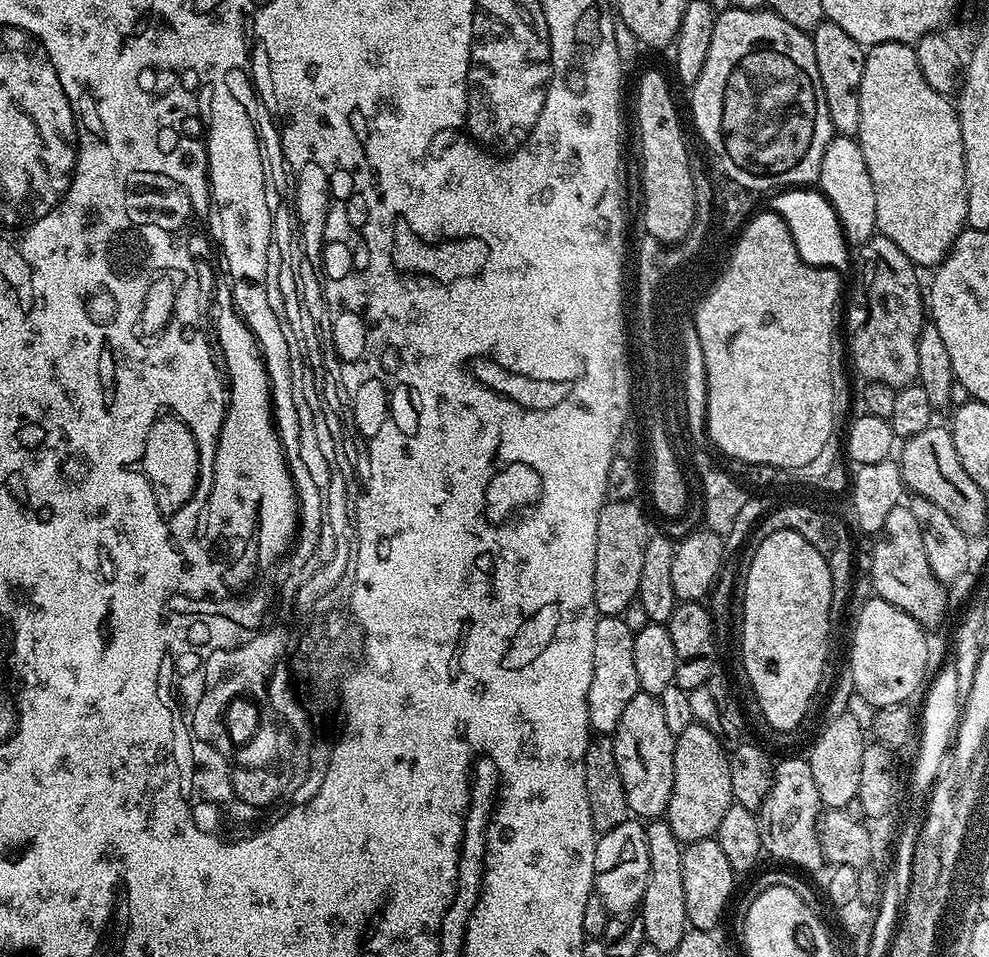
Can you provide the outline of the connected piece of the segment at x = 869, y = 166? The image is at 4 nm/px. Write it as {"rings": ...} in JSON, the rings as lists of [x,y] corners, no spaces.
{"rings":[[[898,42],[873,44],[867,49],[860,105],[862,122],[858,139],[862,158],[866,158],[866,170],[870,170],[870,182],[874,182],[874,206],[879,235],[890,238],[890,242],[894,242],[894,246],[898,246],[898,250],[902,250],[902,254],[906,254],[913,265],[921,269],[935,269],[948,257],[952,243],[959,238],[968,222],[966,170],[957,109],[949,97],[938,94],[938,90],[934,90],[934,86],[922,78],[915,47]]]}

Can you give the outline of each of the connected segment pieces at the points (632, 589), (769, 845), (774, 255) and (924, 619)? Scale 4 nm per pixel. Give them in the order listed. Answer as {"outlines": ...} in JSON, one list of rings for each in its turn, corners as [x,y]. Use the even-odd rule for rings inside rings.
{"outlines":[[[[630,501],[612,502],[600,518],[596,539],[594,602],[600,616],[623,616],[632,601],[639,597],[645,555],[644,522],[638,504]]],[[[807,759],[784,760],[781,764],[779,761],[774,768],[772,791],[758,809],[763,851],[767,855],[769,852],[776,860],[785,860],[788,863],[785,865],[796,870],[805,868],[808,872],[816,872],[820,867],[825,867],[826,861],[816,833],[816,822],[821,811],[818,786],[814,783],[814,774],[810,774]]],[[[757,211],[739,229],[735,237],[736,247],[731,249],[735,257],[732,267],[724,276],[724,284],[708,296],[708,304],[699,310],[699,328],[704,336],[704,352],[708,352],[708,372],[712,372],[712,432],[716,440],[723,444],[728,452],[736,456],[747,457],[748,460],[767,460],[775,464],[796,465],[804,460],[812,460],[816,452],[820,452],[820,444],[824,444],[824,436],[834,427],[832,415],[836,412],[836,388],[832,385],[832,343],[836,340],[836,319],[842,316],[842,292],[840,296],[841,273],[834,268],[819,268],[808,264],[798,254],[798,246],[794,246],[794,238],[790,234],[790,226],[777,212]]],[[[906,506],[890,510],[890,515],[882,526],[882,530],[875,537],[876,545],[872,548],[872,588],[879,599],[898,606],[898,610],[906,610],[922,625],[936,624],[944,616],[948,608],[949,589],[941,584],[940,579],[930,570],[930,562],[926,562],[926,546],[922,546],[922,529],[914,519],[914,514]]]]}

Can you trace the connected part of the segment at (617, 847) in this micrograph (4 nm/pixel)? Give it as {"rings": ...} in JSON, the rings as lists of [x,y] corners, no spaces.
{"rings":[[[630,818],[622,822],[622,826],[614,826],[614,830],[603,833],[596,841],[592,886],[609,913],[632,914],[639,909],[650,874],[650,854],[646,850],[644,829],[645,825],[639,819]]]}

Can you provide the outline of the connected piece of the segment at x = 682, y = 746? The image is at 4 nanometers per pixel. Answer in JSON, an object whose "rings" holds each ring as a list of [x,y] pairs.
{"rings":[[[688,722],[681,732],[679,729],[674,746],[674,790],[670,794],[666,823],[685,845],[715,837],[718,822],[722,822],[726,810],[730,810],[734,801],[729,759],[729,753],[706,726]]]}

